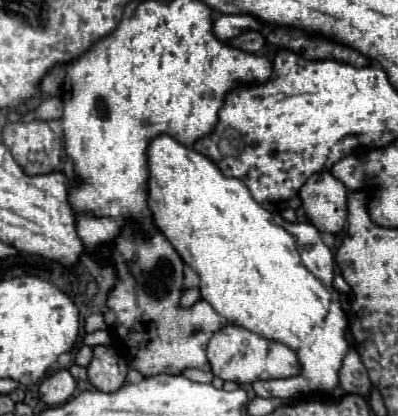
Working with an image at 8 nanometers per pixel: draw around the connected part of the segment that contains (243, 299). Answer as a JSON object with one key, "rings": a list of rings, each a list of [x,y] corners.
{"rings":[[[156,136],[150,146],[148,146],[148,166],[150,166],[150,178],[148,178],[148,206],[154,214],[154,224],[158,226],[158,230],[170,240],[170,244],[176,248],[176,252],[182,256],[182,260],[200,276],[200,292],[202,292],[202,298],[212,304],[212,308],[216,308],[216,312],[220,312],[220,316],[224,316],[230,324],[236,324],[236,326],[242,326],[250,332],[256,332],[260,336],[264,336],[266,340],[274,340],[274,342],[280,342],[288,348],[294,348],[296,356],[298,356],[298,362],[300,362],[300,372],[296,376],[290,376],[290,378],[278,378],[278,380],[256,380],[252,384],[254,392],[262,398],[298,398],[298,396],[308,396],[308,394],[314,394],[314,392],[332,392],[340,380],[338,380],[338,372],[340,372],[340,366],[342,366],[342,360],[344,356],[348,354],[350,350],[350,342],[346,340],[346,334],[348,334],[348,318],[342,310],[342,304],[340,304],[340,294],[338,290],[334,288],[332,284],[332,278],[334,278],[334,258],[332,258],[332,252],[330,248],[322,242],[320,238],[320,232],[308,224],[308,222],[286,222],[280,214],[274,214],[274,212],[268,212],[264,210],[248,192],[248,188],[244,186],[242,180],[238,178],[226,178],[218,166],[208,158],[208,156],[202,156],[198,152],[194,152],[192,148],[186,148],[182,146],[180,142],[176,142],[172,136]]]}

